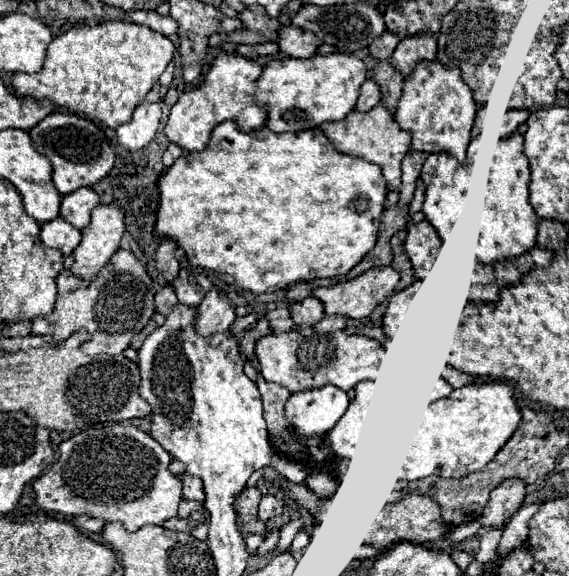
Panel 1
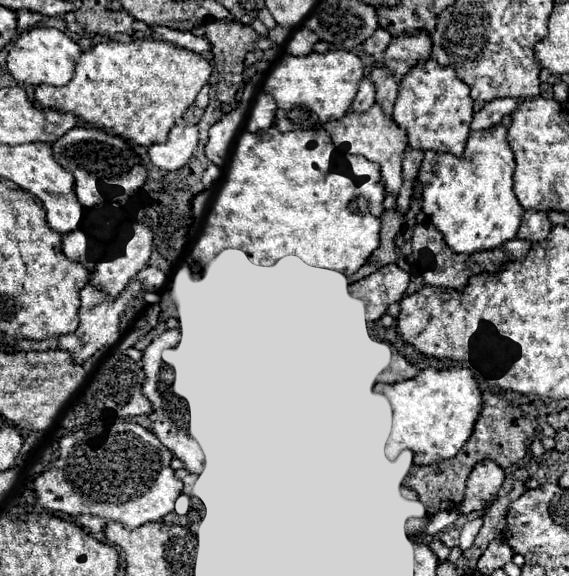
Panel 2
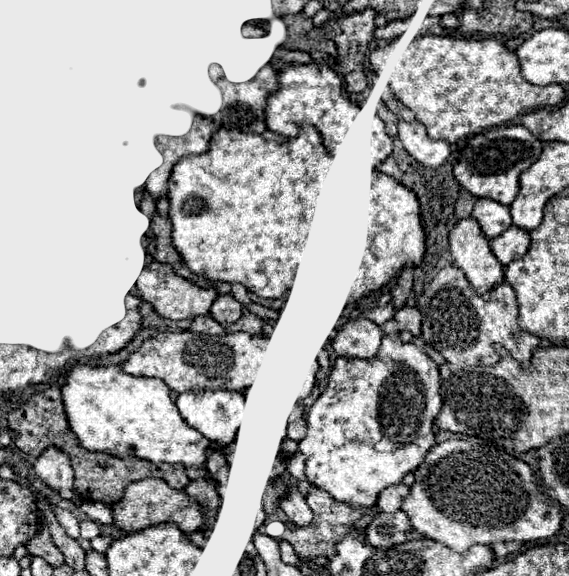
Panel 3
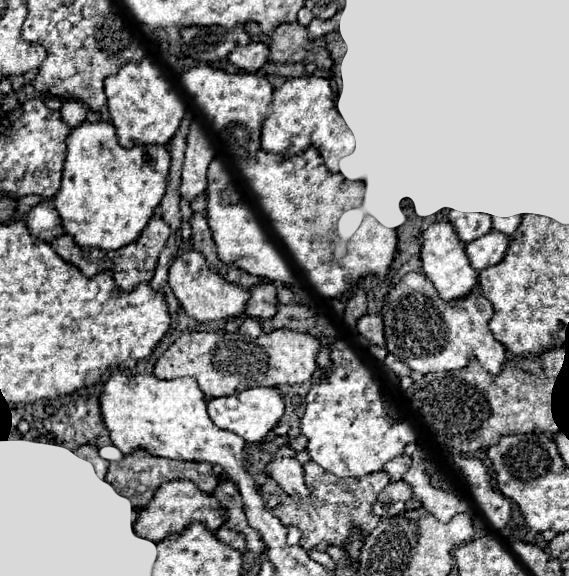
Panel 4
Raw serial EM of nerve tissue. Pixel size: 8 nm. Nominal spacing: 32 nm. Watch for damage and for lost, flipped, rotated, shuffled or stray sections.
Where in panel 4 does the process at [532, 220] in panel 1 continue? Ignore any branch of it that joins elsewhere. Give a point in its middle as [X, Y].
[109, 194]

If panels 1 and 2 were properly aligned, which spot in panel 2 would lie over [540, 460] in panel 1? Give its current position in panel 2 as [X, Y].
[513, 447]

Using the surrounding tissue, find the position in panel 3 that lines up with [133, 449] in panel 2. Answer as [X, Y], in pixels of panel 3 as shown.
[453, 469]

